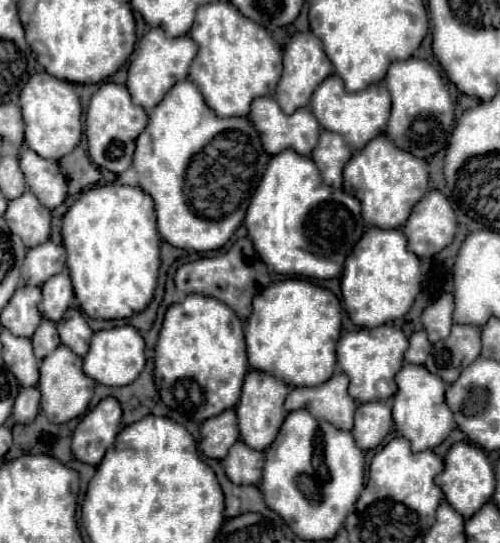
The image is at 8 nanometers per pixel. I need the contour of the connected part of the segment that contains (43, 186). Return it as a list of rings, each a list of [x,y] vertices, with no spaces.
[[[20,149],[20,169],[24,171],[26,185],[48,209],[56,209],[68,195],[68,185],[60,167],[52,159],[42,159],[32,149]]]

